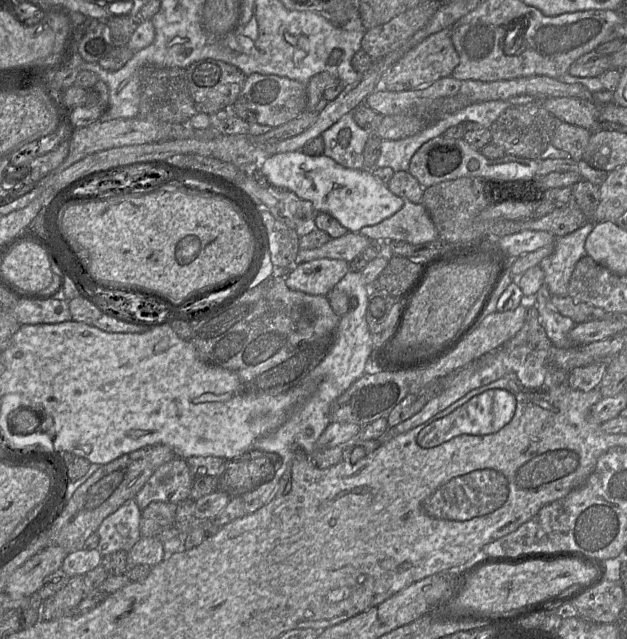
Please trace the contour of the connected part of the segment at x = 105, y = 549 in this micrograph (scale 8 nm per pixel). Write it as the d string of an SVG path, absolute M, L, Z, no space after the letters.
M134 499L105 518L96 531L99 553L105 556L116 551L129 551L142 536L140 520L141 510Z

